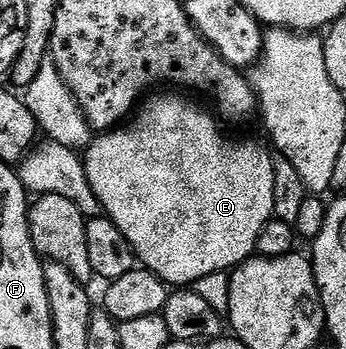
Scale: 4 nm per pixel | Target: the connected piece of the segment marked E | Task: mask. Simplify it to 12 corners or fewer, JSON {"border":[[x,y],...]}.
{"border":[[152,95],[86,149],[89,186],[168,286],[230,273],[276,157]]}

